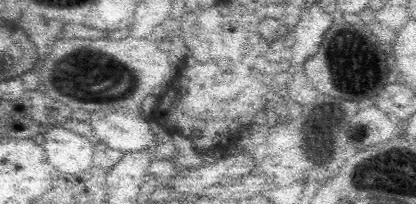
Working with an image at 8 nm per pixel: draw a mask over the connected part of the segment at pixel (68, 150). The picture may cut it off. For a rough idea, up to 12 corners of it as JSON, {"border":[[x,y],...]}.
{"border":[[60,126],[40,140],[50,165],[74,175],[94,167],[94,147]]}

